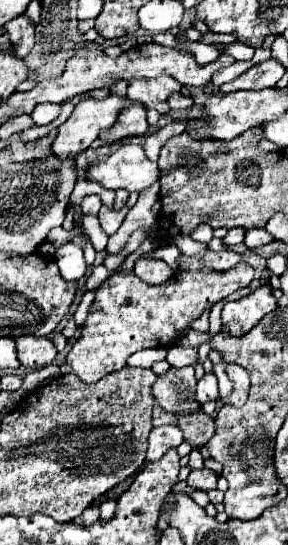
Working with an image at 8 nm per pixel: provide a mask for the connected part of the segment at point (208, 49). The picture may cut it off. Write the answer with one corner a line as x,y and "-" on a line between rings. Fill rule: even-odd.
178,32
178,34
176,34
176,40
194,54
198,66
216,60
218,54
220,54
220,52
216,50
216,46
208,46
208,44
202,44
202,42
192,42
192,40
188,40
188,38
184,36
184,32

